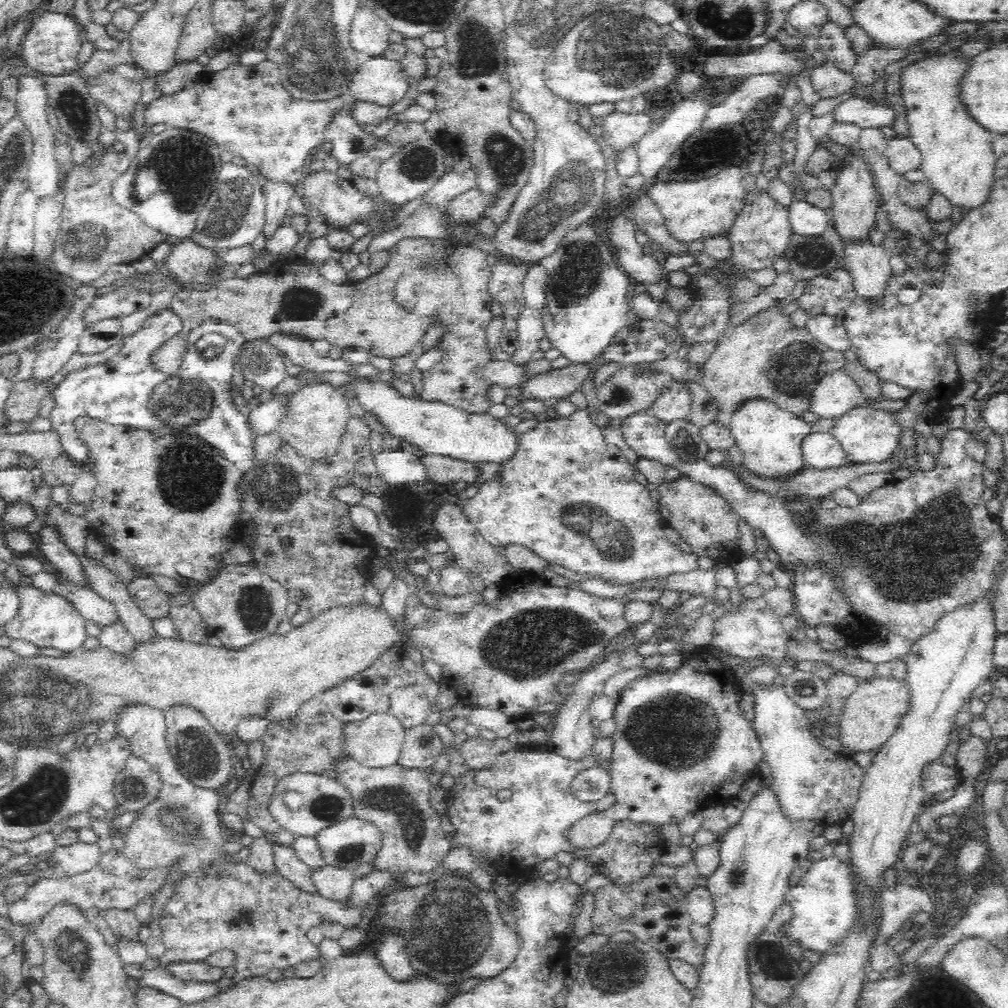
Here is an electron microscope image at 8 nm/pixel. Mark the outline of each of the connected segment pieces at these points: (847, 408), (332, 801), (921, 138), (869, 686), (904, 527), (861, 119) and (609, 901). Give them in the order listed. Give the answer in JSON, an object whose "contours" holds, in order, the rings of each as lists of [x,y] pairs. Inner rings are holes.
{"contours":[[[[839,369],[826,374],[820,384],[813,390],[809,410],[815,412],[820,419],[839,419],[851,412],[853,408],[858,407],[862,402],[861,390],[854,378],[846,370]]],[[[295,773],[278,784],[270,813],[286,831],[296,837],[316,838],[322,830],[355,817],[354,797],[348,787],[338,782],[332,774]]],[[[948,54],[938,55],[922,59],[901,72],[902,102],[907,109],[908,137],[921,152],[919,168],[923,172],[923,178],[930,184],[934,194],[942,196],[950,203],[950,207],[958,208],[963,215],[979,209],[988,202],[996,180],[994,171],[999,159],[993,147],[997,134],[984,130],[972,121],[961,107],[960,101],[956,99],[956,82],[966,62],[968,59],[958,59]]],[[[876,678],[857,684],[855,691],[843,702],[834,725],[838,726],[838,740],[846,752],[870,752],[882,746],[896,730],[900,716],[908,708],[908,689],[899,680]]],[[[640,411],[627,416],[620,428],[624,441],[639,458],[661,462],[665,467],[671,465],[694,482],[714,489],[731,504],[740,518],[763,531],[774,557],[789,565],[800,562],[804,564],[808,560],[827,560],[829,564],[841,568],[847,576],[849,601],[854,608],[877,624],[893,624],[897,628],[896,633],[900,633],[900,636],[896,636],[892,631],[891,640],[884,642],[892,654],[908,650],[906,644],[900,644],[902,638],[908,638],[912,642],[920,634],[928,632],[936,618],[940,618],[940,614],[981,596],[990,584],[990,572],[1000,564],[1002,535],[998,533],[996,520],[986,511],[986,501],[982,497],[985,488],[982,472],[985,465],[966,456],[965,443],[969,437],[964,429],[948,429],[940,452],[934,457],[936,459],[933,470],[913,471],[908,478],[888,482],[867,494],[856,508],[836,507],[820,510],[813,533],[806,535],[798,525],[792,525],[788,511],[782,507],[778,496],[747,488],[732,471],[724,467],[710,466],[705,460],[682,466],[682,462],[669,450],[665,440],[665,426],[666,422],[650,412]]],[[[850,97],[840,103],[834,109],[836,121],[853,122],[860,128],[892,128],[896,122],[896,112],[893,106],[888,106],[881,100],[881,104],[875,104],[873,100],[869,101],[861,97]]],[[[650,875],[636,883],[629,893],[612,885],[604,885],[594,893],[593,929],[600,935],[610,936],[617,932],[634,933],[636,940],[652,944],[667,959],[685,960],[692,966],[700,966],[704,946],[694,940],[691,921],[687,916],[687,894],[680,890],[674,876]]]]}

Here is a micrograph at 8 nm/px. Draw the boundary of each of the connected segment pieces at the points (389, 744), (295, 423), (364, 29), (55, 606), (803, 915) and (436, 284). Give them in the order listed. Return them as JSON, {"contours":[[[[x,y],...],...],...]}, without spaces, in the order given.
{"contours":[[[[389,712],[375,714],[357,725],[346,725],[345,731],[349,754],[360,766],[381,769],[397,764],[405,739],[405,730],[400,727],[400,723],[396,721],[394,715],[390,715]]],[[[310,383],[293,394],[286,414],[276,428],[284,443],[299,456],[306,458],[326,458],[335,453],[341,444],[346,422],[351,416],[340,388],[328,383]]],[[[359,8],[351,22],[350,40],[356,52],[378,57],[388,48],[391,28],[372,10]]],[[[33,584],[20,586],[19,607],[16,616],[4,624],[5,635],[10,640],[25,640],[38,648],[56,648],[60,652],[74,652],[82,649],[86,640],[84,617],[76,610],[74,603],[64,595],[42,591]]],[[[834,854],[813,863],[800,880],[800,884],[788,890],[786,902],[791,905],[793,916],[780,927],[782,932],[793,940],[792,946],[803,950],[824,952],[832,948],[836,940],[848,933],[857,918],[850,871]]],[[[458,240],[454,244],[448,244],[444,251],[446,251],[446,258],[408,269],[396,283],[398,303],[407,312],[422,318],[430,318],[432,320],[430,328],[443,330],[441,338],[434,346],[442,354],[442,360],[432,366],[430,370],[422,372],[424,387],[420,397],[426,402],[454,406],[470,414],[488,413],[494,404],[488,398],[490,386],[494,385],[494,382],[486,379],[484,370],[488,368],[488,364],[496,362],[490,349],[490,342],[486,338],[486,330],[488,330],[492,319],[495,318],[492,315],[492,303],[495,299],[489,289],[494,263],[490,263],[487,256],[478,247],[465,241]]]]}

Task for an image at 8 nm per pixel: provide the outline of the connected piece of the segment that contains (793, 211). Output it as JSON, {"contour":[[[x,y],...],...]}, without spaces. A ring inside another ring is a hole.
{"contour":[[[796,201],[789,206],[788,220],[792,234],[822,237],[828,228],[828,213],[814,208],[806,201]]]}

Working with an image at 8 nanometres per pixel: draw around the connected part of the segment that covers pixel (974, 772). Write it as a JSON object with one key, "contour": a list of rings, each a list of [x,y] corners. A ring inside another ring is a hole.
{"contour":[[[976,735],[957,744],[956,769],[960,780],[976,779],[987,762],[986,746],[984,741]]]}

